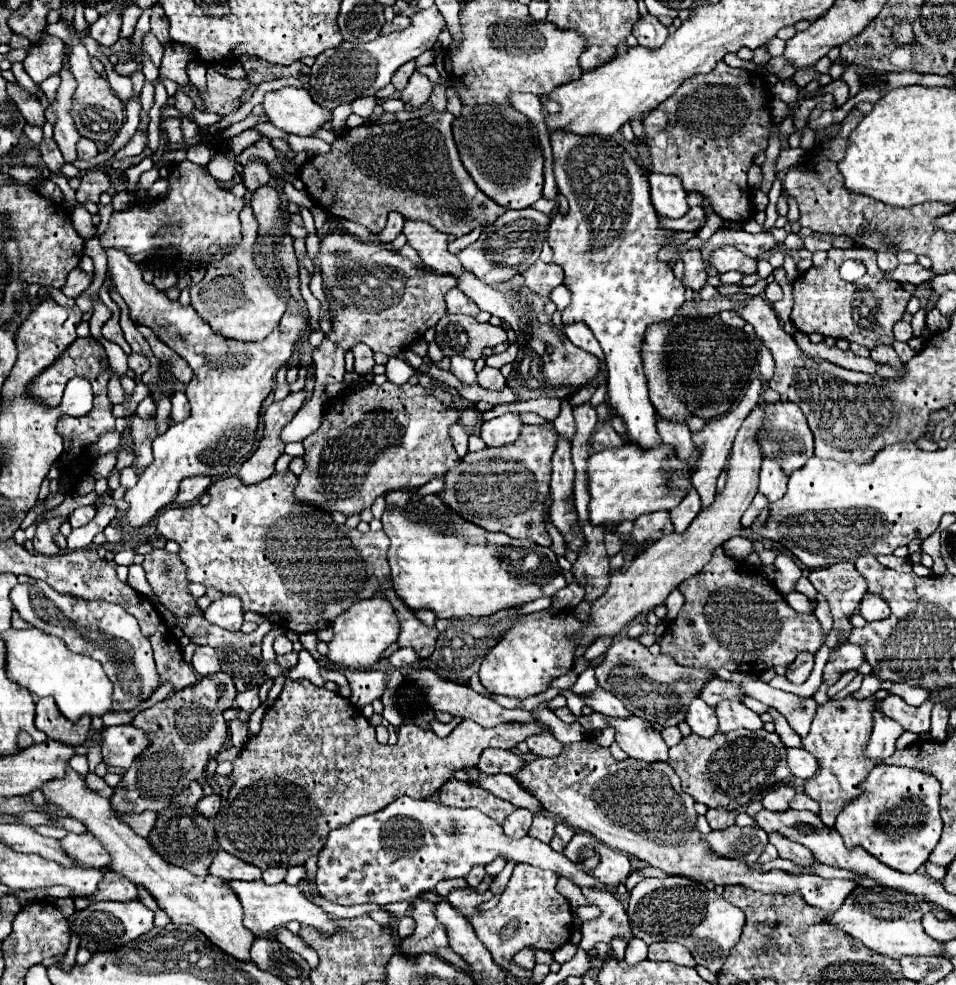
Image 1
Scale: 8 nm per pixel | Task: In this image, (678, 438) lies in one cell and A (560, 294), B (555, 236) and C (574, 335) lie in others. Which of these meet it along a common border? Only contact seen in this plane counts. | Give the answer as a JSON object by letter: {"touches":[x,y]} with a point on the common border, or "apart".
{"A":"apart","B":{"touches":[658,431]},"C":"apart"}

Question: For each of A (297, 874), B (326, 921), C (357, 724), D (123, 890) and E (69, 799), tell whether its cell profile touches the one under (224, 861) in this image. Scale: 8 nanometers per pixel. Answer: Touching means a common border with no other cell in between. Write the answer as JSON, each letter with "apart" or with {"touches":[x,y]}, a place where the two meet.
{"A":"apart","B":{"touches":[244,880]},"C":{"touches":[240,858]},"D":"apart","E":{"touches":[219,876]}}

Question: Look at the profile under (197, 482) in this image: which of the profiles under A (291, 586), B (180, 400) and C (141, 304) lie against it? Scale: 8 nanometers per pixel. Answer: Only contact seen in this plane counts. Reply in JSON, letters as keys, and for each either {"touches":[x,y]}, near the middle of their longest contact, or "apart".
{"A":{"touches":[188,503]},"B":"apart","C":{"touches":[186,478]}}

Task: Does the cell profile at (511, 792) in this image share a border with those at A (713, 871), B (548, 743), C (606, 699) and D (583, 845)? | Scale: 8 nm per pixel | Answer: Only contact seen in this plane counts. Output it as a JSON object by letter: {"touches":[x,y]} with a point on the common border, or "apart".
{"A":{"touches":[528,791]},"B":"apart","C":"apart","D":"apart"}

